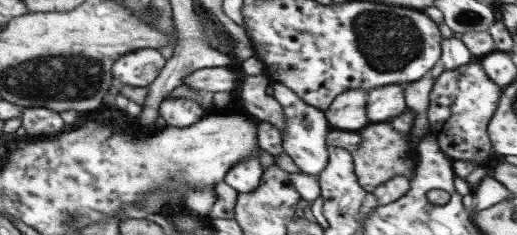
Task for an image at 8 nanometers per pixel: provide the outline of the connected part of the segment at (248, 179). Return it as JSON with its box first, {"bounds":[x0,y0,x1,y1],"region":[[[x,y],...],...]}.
{"bounds":[223,157,264,194],"region":[[[249,157],[247,160],[237,162],[227,175],[223,178],[223,182],[229,184],[238,194],[247,194],[257,190],[257,186],[261,183],[264,170],[261,167],[257,157]]]}

